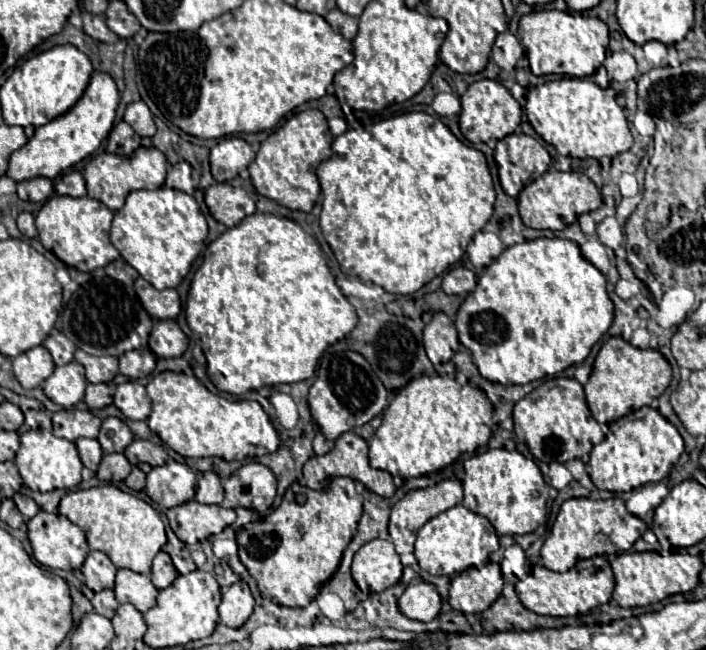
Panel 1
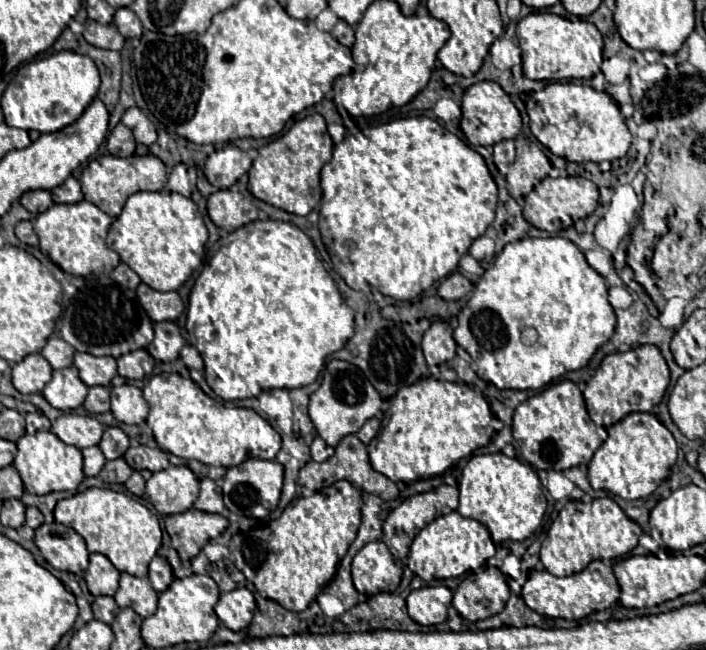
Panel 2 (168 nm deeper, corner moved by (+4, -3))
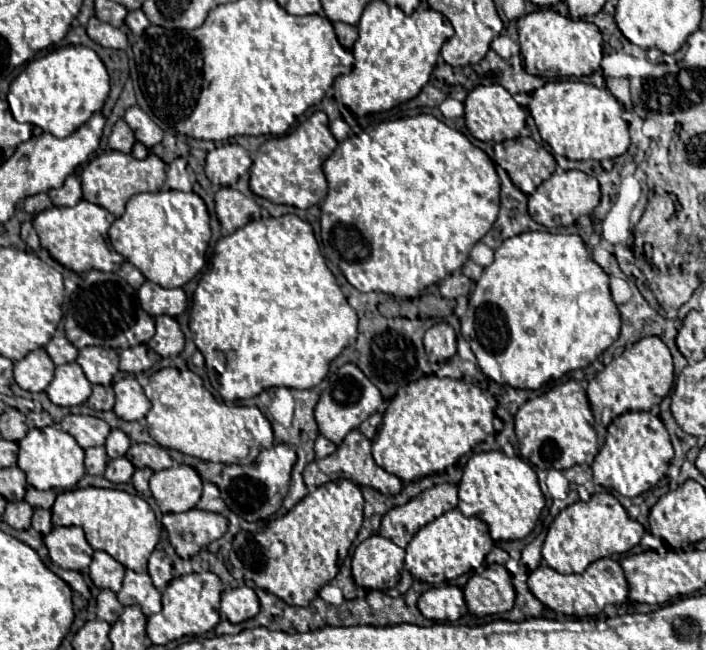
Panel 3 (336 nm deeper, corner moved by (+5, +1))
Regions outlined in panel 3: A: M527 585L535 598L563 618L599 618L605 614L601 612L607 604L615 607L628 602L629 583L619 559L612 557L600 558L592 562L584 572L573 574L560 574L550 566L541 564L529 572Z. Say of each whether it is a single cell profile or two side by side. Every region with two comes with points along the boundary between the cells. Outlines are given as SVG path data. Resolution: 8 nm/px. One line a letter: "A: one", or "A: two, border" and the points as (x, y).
A: one

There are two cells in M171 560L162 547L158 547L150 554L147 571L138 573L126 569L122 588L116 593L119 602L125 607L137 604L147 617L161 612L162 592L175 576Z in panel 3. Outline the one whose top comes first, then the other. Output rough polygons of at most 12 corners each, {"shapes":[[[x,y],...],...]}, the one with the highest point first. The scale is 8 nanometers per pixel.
{"shapes":[[[162,547],[150,554],[146,572],[159,593],[175,576]],[[126,569],[116,595],[147,617],[162,610],[162,593],[146,571]]]}

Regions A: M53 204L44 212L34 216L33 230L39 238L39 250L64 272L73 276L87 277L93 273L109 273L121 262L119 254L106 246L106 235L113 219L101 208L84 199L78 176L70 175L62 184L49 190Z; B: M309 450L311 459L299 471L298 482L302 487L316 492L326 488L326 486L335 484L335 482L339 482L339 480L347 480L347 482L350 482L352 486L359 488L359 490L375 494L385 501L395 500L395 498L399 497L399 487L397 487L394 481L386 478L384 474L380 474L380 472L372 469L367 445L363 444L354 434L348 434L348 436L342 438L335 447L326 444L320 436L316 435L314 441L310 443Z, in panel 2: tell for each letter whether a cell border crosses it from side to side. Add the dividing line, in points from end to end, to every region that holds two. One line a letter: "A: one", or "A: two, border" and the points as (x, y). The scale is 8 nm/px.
A: two, border (83, 199), (73, 203), (53, 203)
B: two, border (335, 447), (333, 453), (327, 459), (322, 461), (310, 459)

